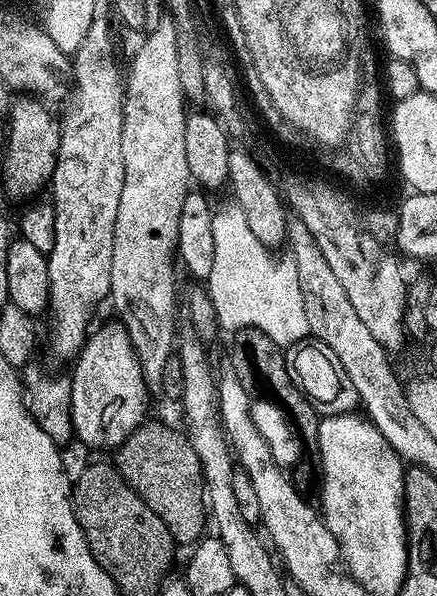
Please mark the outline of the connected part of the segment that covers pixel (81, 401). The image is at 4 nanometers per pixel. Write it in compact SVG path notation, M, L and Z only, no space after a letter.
M120 321L106 323L91 334L73 360L72 425L74 439L98 451L117 449L132 432L142 426L146 415L146 382L132 341Z

